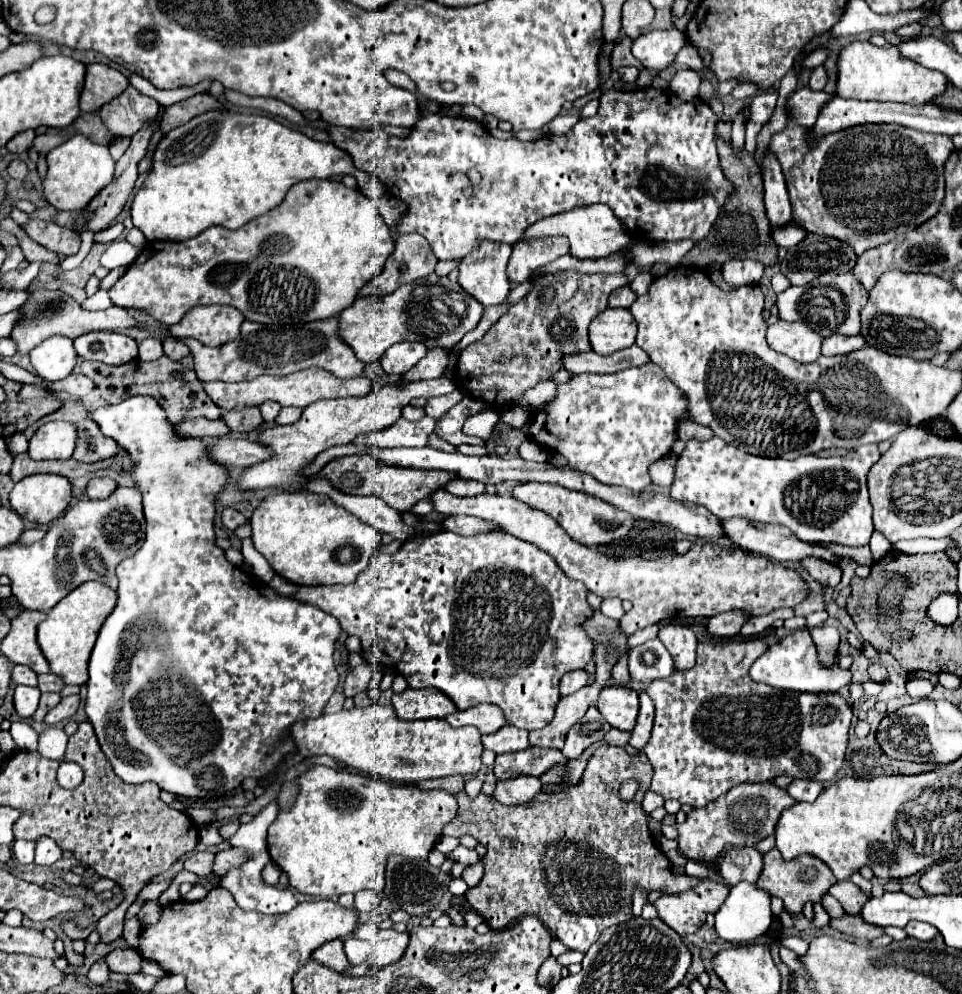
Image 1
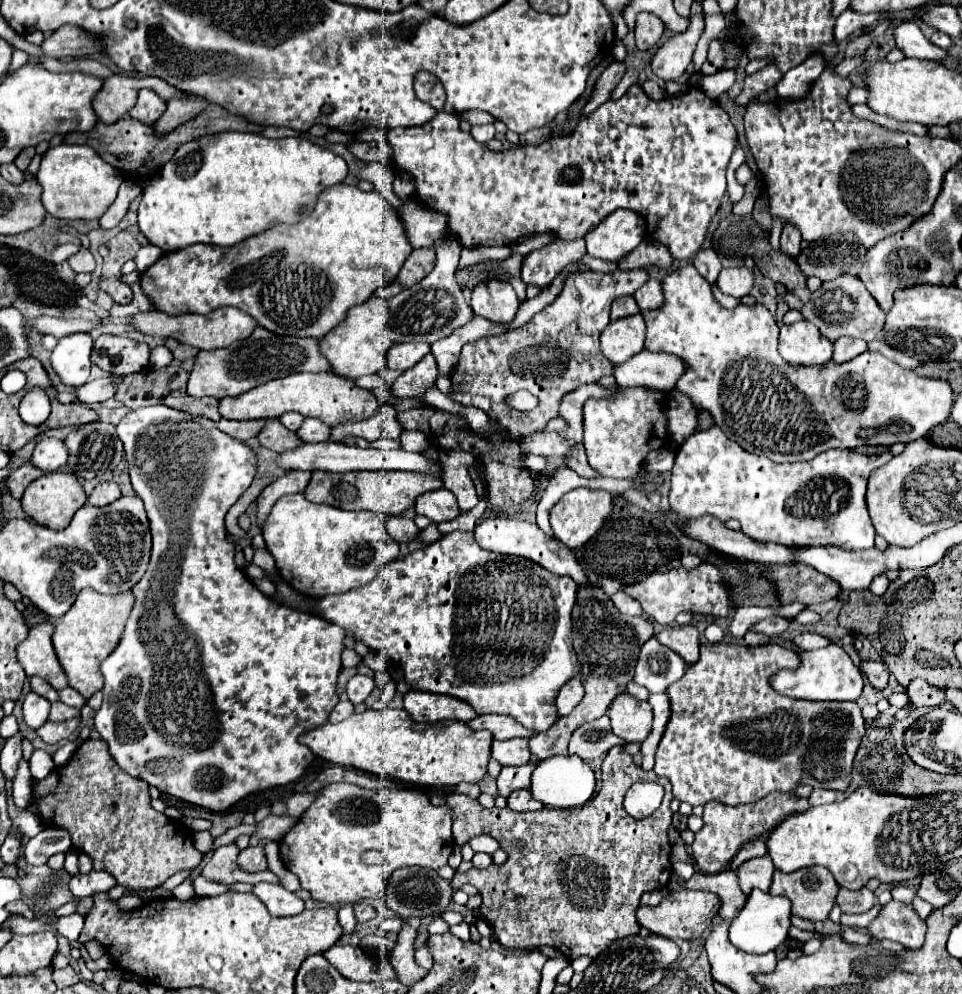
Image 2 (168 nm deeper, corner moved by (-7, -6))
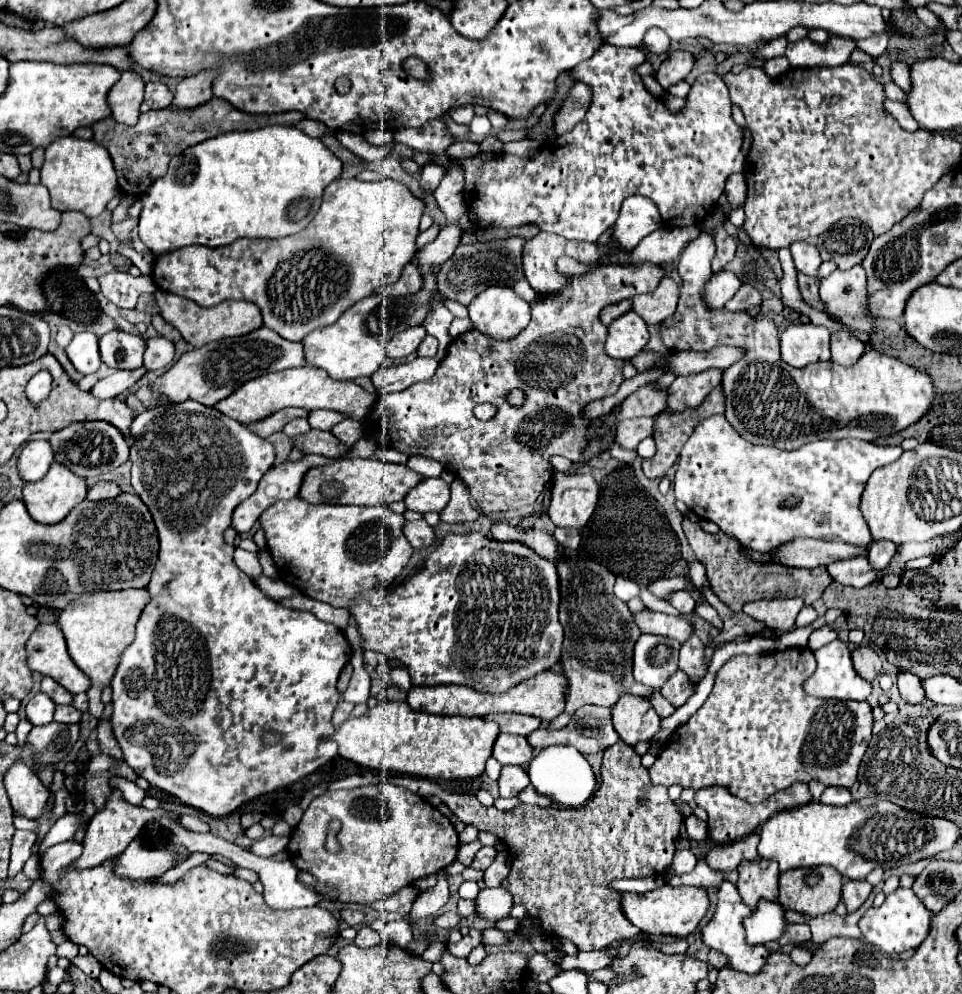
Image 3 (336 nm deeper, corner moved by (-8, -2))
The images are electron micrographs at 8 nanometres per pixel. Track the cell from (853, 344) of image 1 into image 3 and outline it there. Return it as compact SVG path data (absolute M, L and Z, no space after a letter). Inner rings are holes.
M836 331L832 333L830 349L832 349L832 361L836 361L838 365L852 365L866 351L866 343L862 343L850 331Z

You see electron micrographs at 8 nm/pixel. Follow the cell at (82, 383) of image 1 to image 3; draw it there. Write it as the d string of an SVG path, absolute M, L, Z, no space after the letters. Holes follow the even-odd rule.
M144 367L134 369L134 371L114 371L112 375L100 379L100 381L90 389L90 393L92 393L94 397L98 397L98 399L116 397L116 395L128 391L130 387L134 387L144 373L146 373Z

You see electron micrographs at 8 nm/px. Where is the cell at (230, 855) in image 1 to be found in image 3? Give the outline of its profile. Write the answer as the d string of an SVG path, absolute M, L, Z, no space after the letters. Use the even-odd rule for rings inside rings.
M270 835L270 837L264 837L264 839L258 839L254 841L254 845L250 847L250 851L258 857L272 857L274 853L280 853L284 851L288 845L288 837L276 837L276 835Z

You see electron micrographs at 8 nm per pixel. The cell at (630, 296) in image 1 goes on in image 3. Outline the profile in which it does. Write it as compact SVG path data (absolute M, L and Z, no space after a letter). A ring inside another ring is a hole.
M624 299L624 301L620 301L620 303L608 305L608 307L600 313L600 319L602 319L602 323L610 325L614 319L618 319L620 315L624 315L624 313L630 311L630 309L632 309L632 301L630 301L630 299Z

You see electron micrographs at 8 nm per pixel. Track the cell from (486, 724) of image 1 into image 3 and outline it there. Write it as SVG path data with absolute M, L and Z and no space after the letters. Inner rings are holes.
M496 713L496 715L490 715L488 719L498 721L502 733L514 733L514 735L530 735L542 725L540 719L530 715L520 715L520 713Z

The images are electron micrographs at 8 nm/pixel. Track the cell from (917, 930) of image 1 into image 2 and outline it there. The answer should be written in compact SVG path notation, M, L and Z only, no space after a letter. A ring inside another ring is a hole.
M891 899L879 915L867 927L867 933L875 941L895 941L901 943L905 949L919 949L925 943L925 921L915 915L911 903L899 903Z

